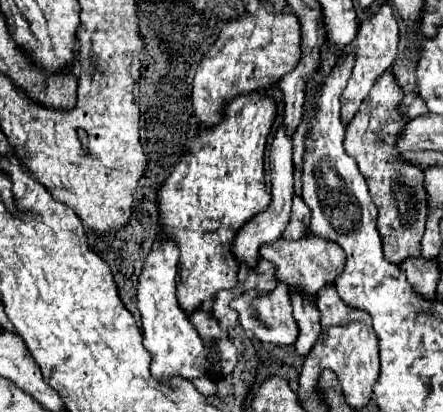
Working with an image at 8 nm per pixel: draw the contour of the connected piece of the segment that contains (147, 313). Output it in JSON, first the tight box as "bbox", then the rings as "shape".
{"bbox":[137,236,207,380],"shape":[[[157,236],[157,240],[153,242],[145,258],[143,270],[139,274],[139,286],[137,286],[137,308],[141,312],[143,346],[153,356],[151,374],[159,380],[167,380],[169,376],[181,376],[191,380],[191,378],[205,376],[207,372],[205,346],[195,326],[189,322],[189,314],[179,308],[175,298],[177,260],[179,260],[177,244],[165,236]]]}

